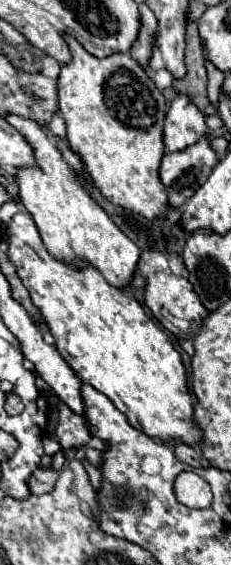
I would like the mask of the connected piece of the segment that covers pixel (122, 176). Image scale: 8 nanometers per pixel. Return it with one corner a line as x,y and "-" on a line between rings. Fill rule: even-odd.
64,35
72,61
58,79
60,115
68,127
68,143
82,157
94,187
114,205
146,219
166,217
172,209
158,177
164,155
166,103
148,73
130,57
114,53
106,59
90,55
72,35

